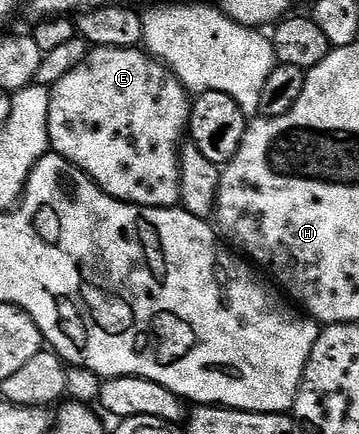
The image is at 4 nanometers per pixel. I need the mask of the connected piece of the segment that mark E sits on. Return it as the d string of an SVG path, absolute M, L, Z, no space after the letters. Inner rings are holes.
M97 45L89 49L84 61L79 62L73 70L66 72L62 80L58 80L50 88L50 112L48 113L48 141L55 153L70 160L82 172L86 172L110 196L135 206L174 206L181 201L180 193L180 154L178 147L181 145L180 133L183 135L188 128L188 117L192 107L190 105L189 91L185 90L161 63L153 60L143 49L125 48L122 46Z

